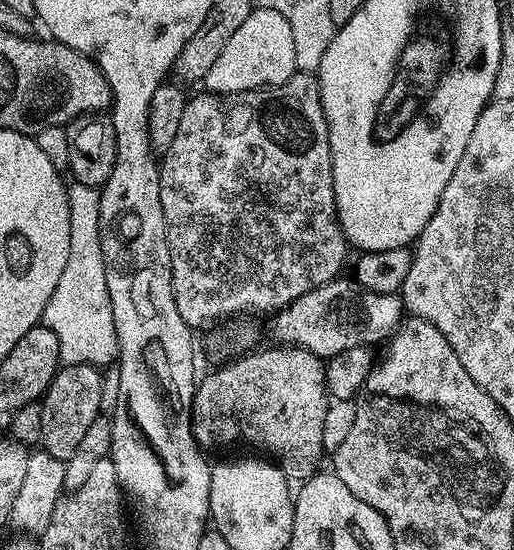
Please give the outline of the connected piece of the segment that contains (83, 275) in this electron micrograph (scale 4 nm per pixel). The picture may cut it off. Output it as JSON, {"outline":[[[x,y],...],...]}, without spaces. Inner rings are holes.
{"outline":[[[77,183],[66,190],[68,195],[68,263],[64,263],[64,272],[60,274],[60,283],[44,307],[41,324],[47,325],[60,342],[60,362],[62,365],[92,365],[105,367],[118,360],[118,336],[116,323],[112,315],[112,303],[108,283],[104,275],[104,255],[100,247],[100,196],[98,189]]]}

